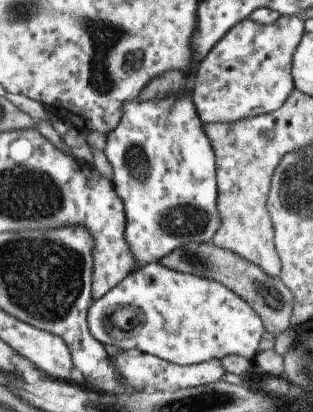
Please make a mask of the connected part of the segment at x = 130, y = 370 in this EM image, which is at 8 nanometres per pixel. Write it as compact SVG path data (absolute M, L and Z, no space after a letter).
M121 350L116 356L110 356L112 364L122 375L122 380L131 388L139 391L174 391L190 389L213 384L221 379L224 368L217 359L190 365L178 365L152 354L141 353L139 356L129 356L126 350Z

